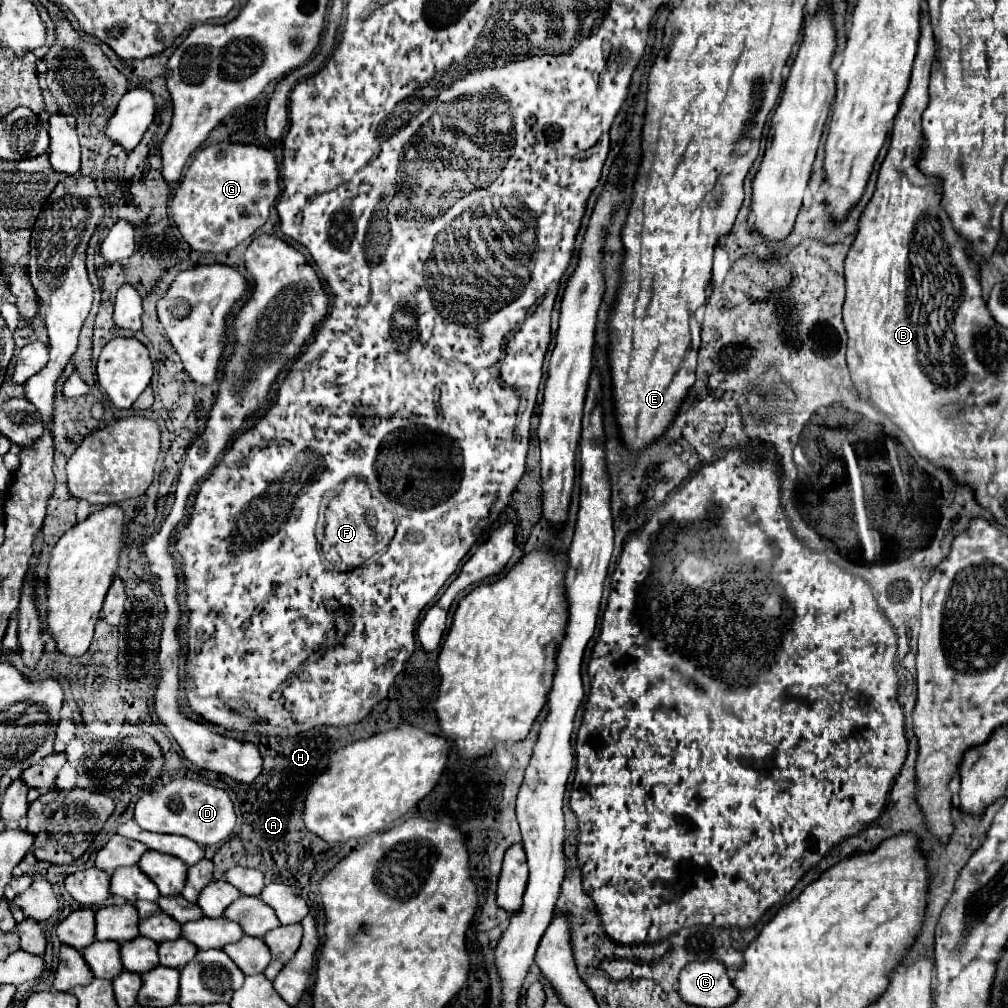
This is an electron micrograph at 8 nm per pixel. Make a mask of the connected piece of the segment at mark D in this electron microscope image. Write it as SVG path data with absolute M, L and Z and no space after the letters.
M186 777L158 785L152 793L140 797L134 807L134 819L146 831L184 835L202 847L224 843L236 825L234 805L226 789Z

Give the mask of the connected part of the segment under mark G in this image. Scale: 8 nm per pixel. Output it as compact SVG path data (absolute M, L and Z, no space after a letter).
M222 141L200 149L172 197L172 219L194 251L224 253L260 229L280 195L276 155L258 145Z

